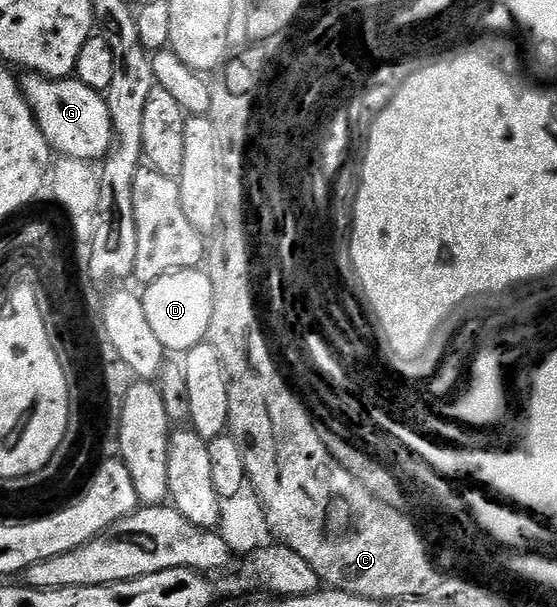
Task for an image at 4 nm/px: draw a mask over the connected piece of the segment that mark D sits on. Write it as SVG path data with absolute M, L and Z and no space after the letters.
M201 267L169 271L148 284L141 295L141 304L151 330L155 332L155 337L159 337L159 345L163 345L169 353L184 353L206 342L211 325L211 309L215 309L218 293L214 276L208 275Z

